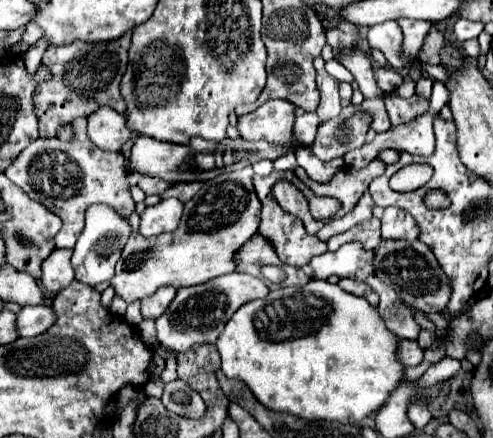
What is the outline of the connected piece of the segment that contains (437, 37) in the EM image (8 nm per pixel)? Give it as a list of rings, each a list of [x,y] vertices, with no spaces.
[[[432,26],[432,30],[430,30],[430,36],[428,36],[428,40],[424,42],[424,50],[422,50],[422,54],[420,54],[420,62],[424,62],[424,64],[432,64],[432,66],[436,66],[436,64],[440,64],[440,60],[442,60],[442,46],[444,46],[446,42],[444,42],[444,34],[436,28],[436,26]]]

